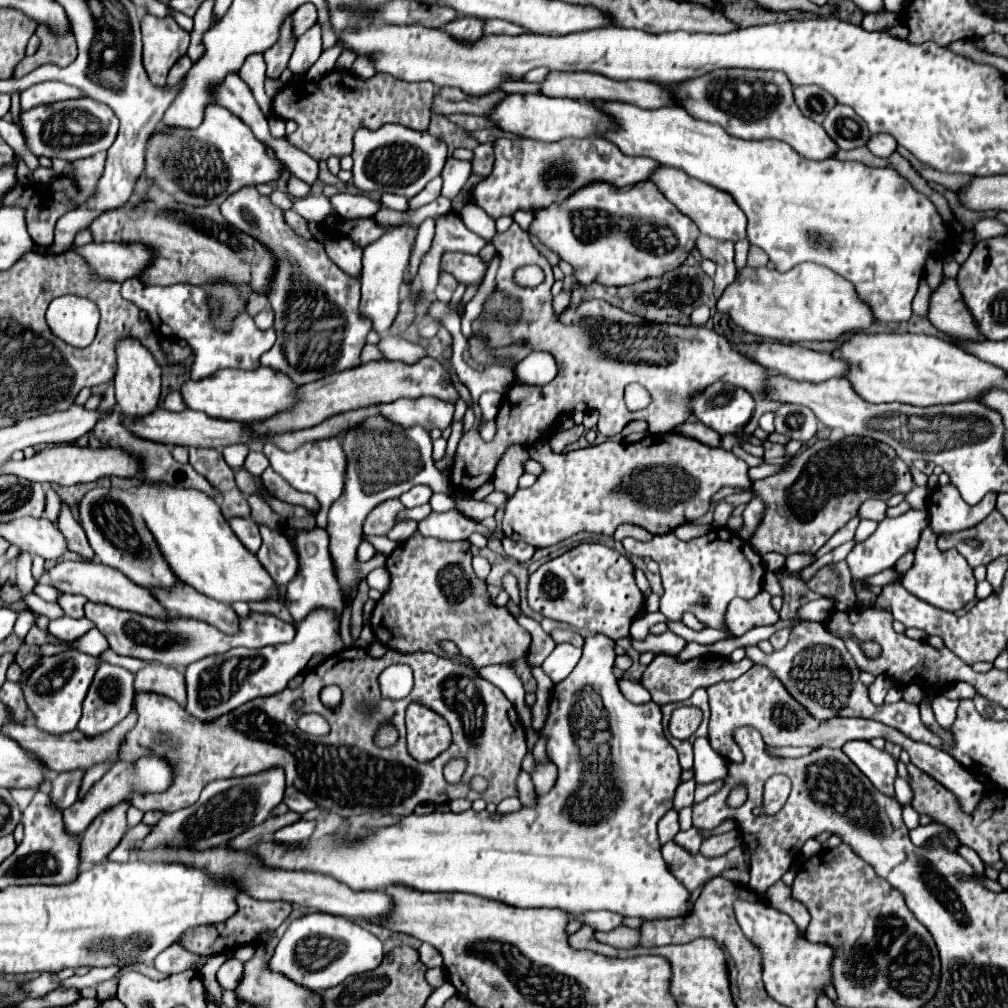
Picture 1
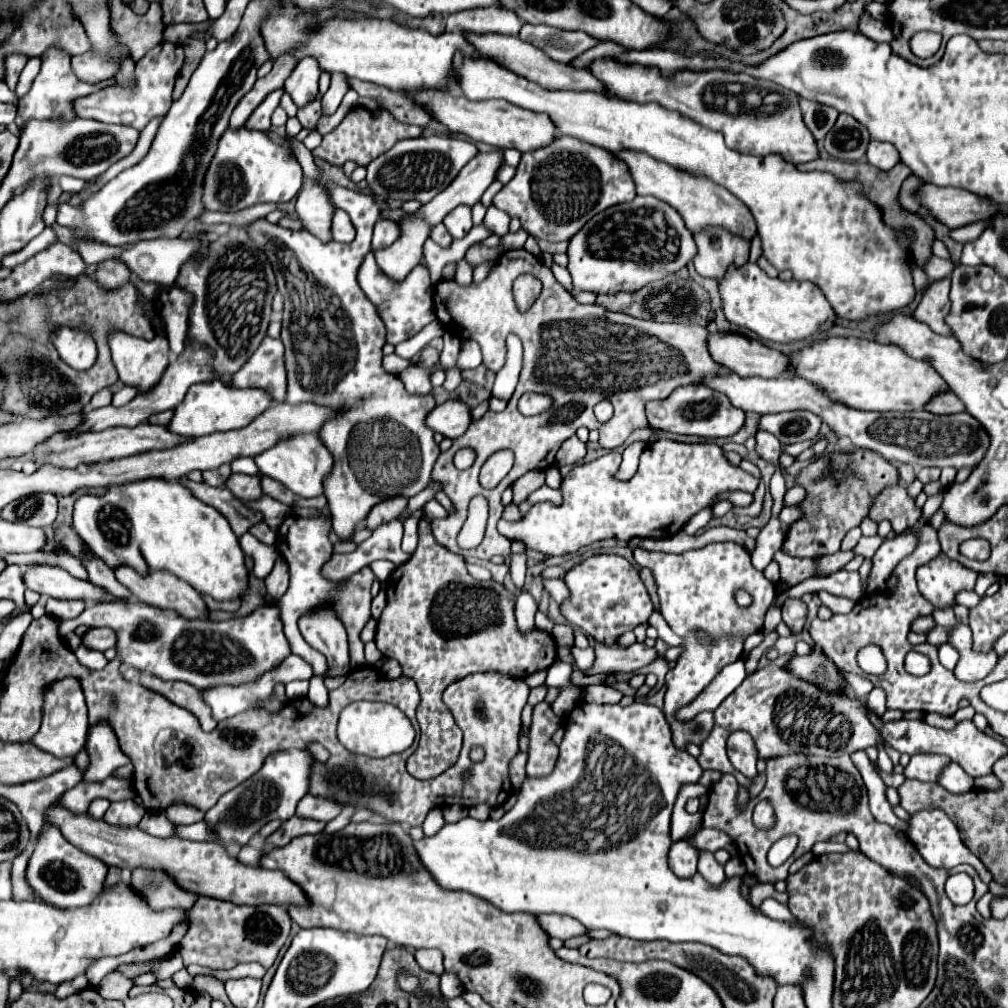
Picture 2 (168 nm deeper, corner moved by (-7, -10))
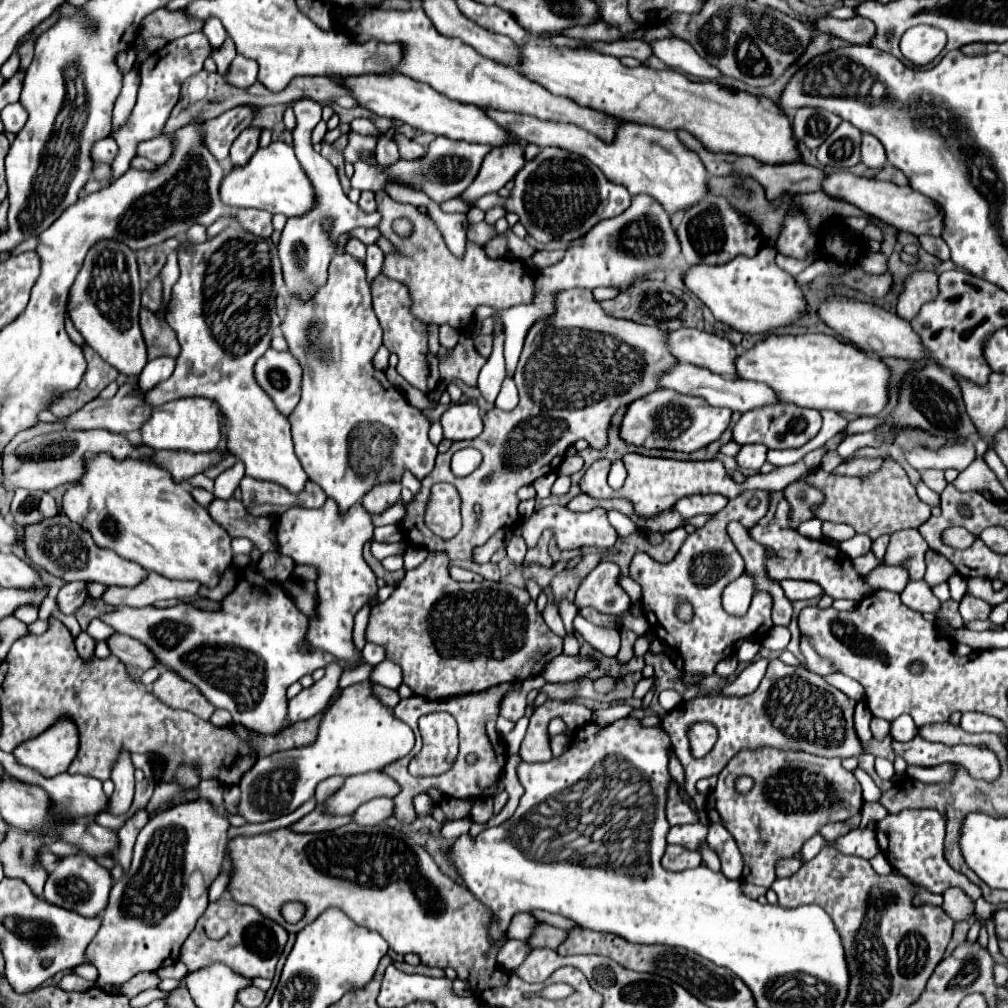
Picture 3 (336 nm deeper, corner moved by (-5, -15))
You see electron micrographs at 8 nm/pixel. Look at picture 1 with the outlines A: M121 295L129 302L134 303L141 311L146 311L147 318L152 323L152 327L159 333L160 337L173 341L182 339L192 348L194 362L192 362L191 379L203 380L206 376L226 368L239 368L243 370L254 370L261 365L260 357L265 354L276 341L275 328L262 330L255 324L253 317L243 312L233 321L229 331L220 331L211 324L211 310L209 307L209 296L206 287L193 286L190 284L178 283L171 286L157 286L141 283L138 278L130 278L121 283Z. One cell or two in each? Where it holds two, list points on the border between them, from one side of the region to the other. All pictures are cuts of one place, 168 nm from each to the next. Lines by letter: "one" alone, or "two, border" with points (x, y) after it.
A: one

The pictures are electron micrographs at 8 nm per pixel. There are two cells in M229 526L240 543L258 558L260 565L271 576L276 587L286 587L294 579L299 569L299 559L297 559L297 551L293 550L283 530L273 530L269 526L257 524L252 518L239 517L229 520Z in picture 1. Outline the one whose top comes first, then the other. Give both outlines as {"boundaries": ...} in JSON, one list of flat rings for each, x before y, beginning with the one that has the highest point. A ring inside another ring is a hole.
{"boundaries":[[[234,517,229,520,229,526,238,537,238,540,240,540,240,543,255,555,262,544,259,524,252,518]],[[259,525,259,531,262,544,255,556,271,576,274,585,286,587,294,579,299,569,297,551,293,550,283,530,277,531,266,525]]]}

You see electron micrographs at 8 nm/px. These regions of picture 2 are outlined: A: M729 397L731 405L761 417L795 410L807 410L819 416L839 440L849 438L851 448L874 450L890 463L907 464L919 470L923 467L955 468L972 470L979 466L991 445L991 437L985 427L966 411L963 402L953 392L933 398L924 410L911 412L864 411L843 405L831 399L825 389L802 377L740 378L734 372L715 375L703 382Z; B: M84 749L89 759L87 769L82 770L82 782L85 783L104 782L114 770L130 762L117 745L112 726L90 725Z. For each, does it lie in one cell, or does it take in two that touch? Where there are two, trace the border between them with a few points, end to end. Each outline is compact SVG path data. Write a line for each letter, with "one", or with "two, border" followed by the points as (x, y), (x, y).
A: two, border (925, 409), (935, 413), (965, 411)
B: one

